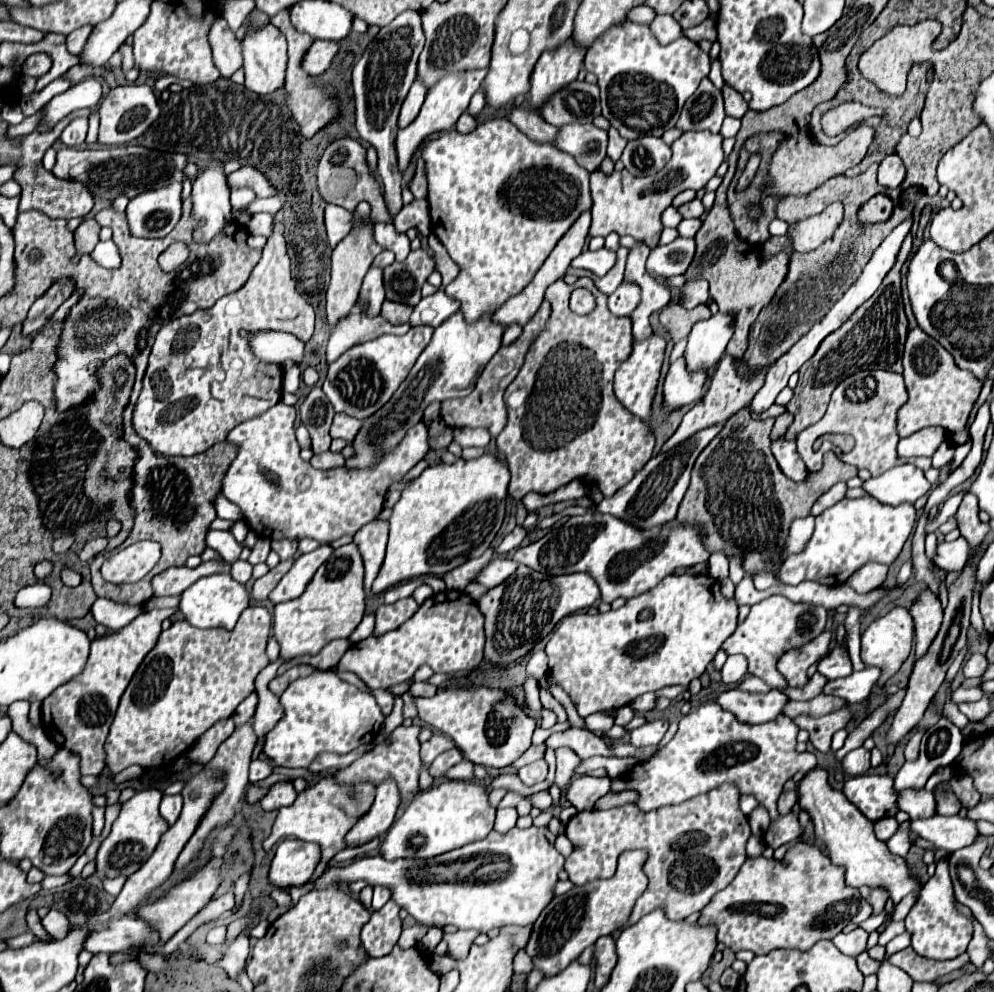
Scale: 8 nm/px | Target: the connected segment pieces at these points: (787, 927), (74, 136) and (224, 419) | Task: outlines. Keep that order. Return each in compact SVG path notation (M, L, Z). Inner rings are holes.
M803 842L791 848L783 860L763 856L747 858L735 880L701 910L697 924L715 926L717 940L733 952L751 950L755 954L767 954L775 948L793 948L805 952L819 940L831 940L853 920L859 910L859 902L849 902L853 898L859 898L859 890L845 884L843 868L831 864L831 860L817 846Z
M75 118L61 134L65 146L79 146L85 142L87 136L87 118Z
M275 224L273 236L267 238L263 256L253 268L249 280L243 288L223 296L209 310L199 310L177 320L167 322L155 338L149 366L143 376L143 388L133 410L133 428L139 438L149 442L153 450L165 456L193 456L217 442L225 442L227 434L241 422L255 418L275 406L281 398L281 366L259 362L245 338L239 332L245 330L283 330L299 336L307 342L313 334L315 310L313 306L297 292L291 276L291 258L287 254L287 244L283 238L281 224Z

